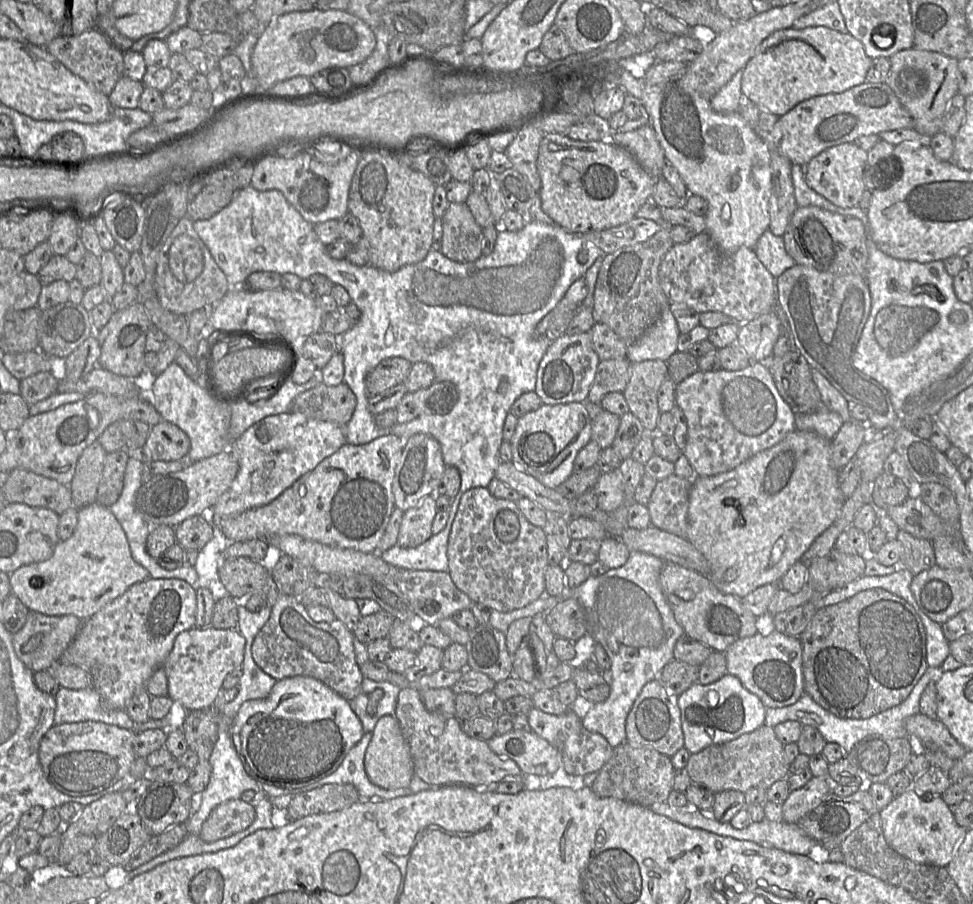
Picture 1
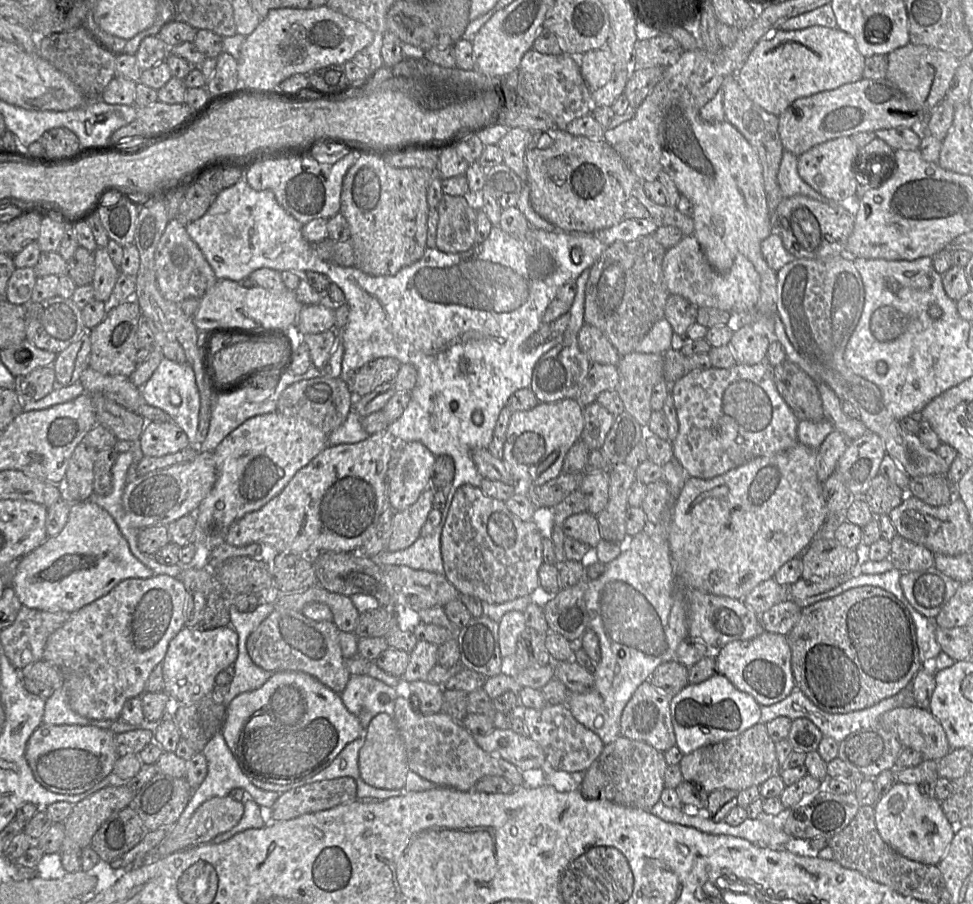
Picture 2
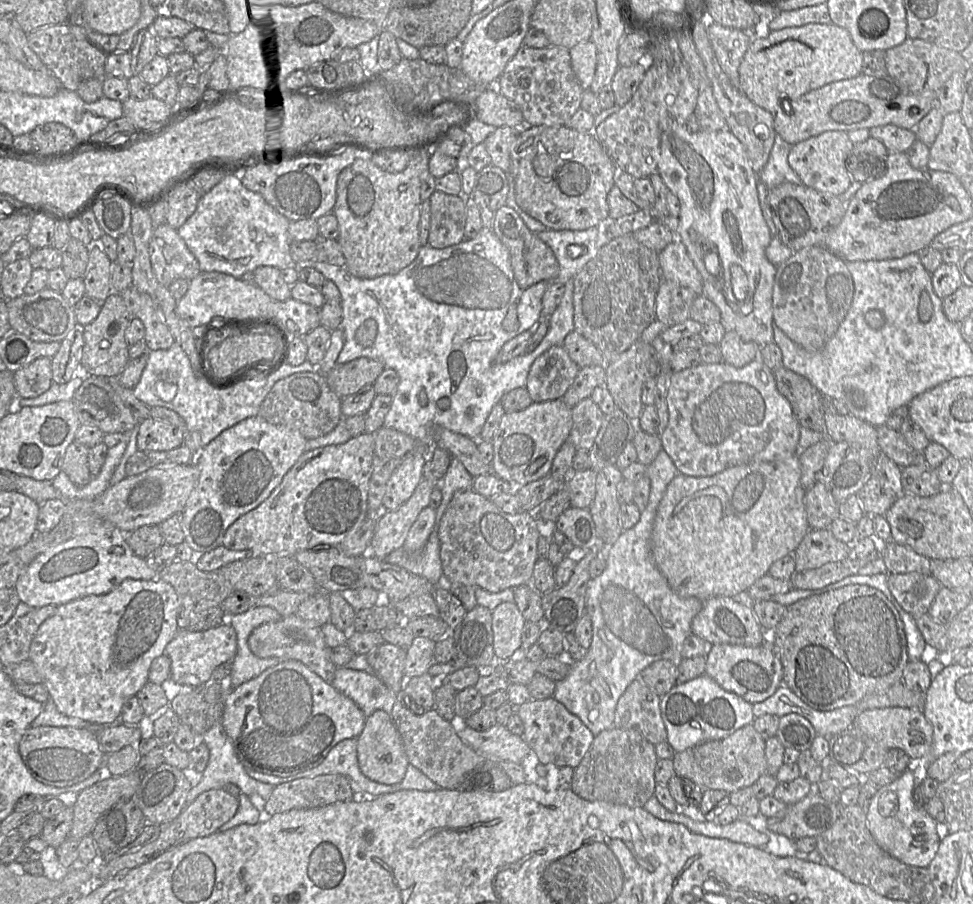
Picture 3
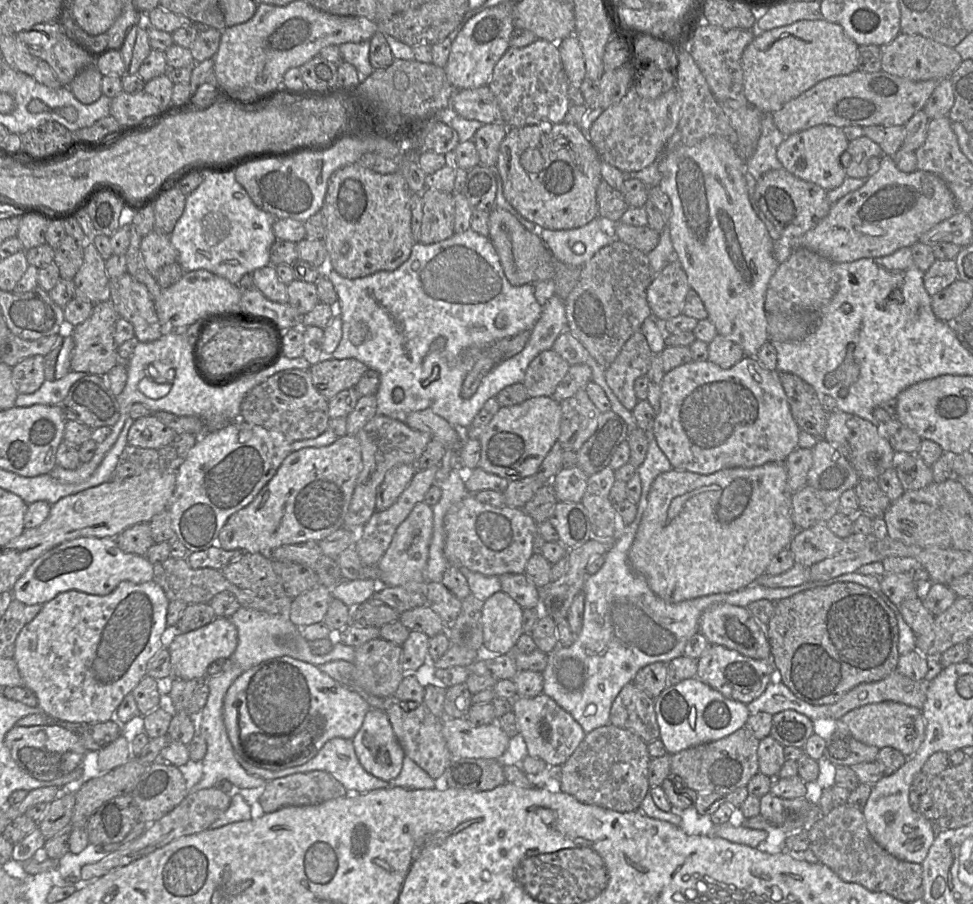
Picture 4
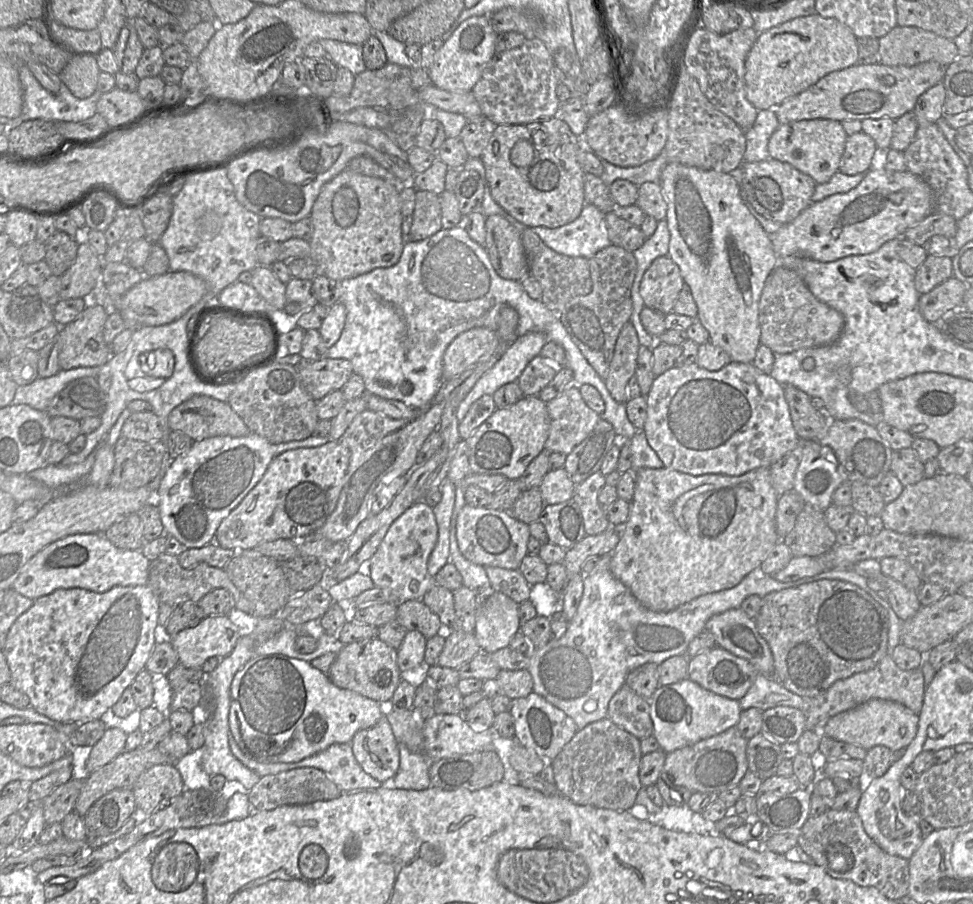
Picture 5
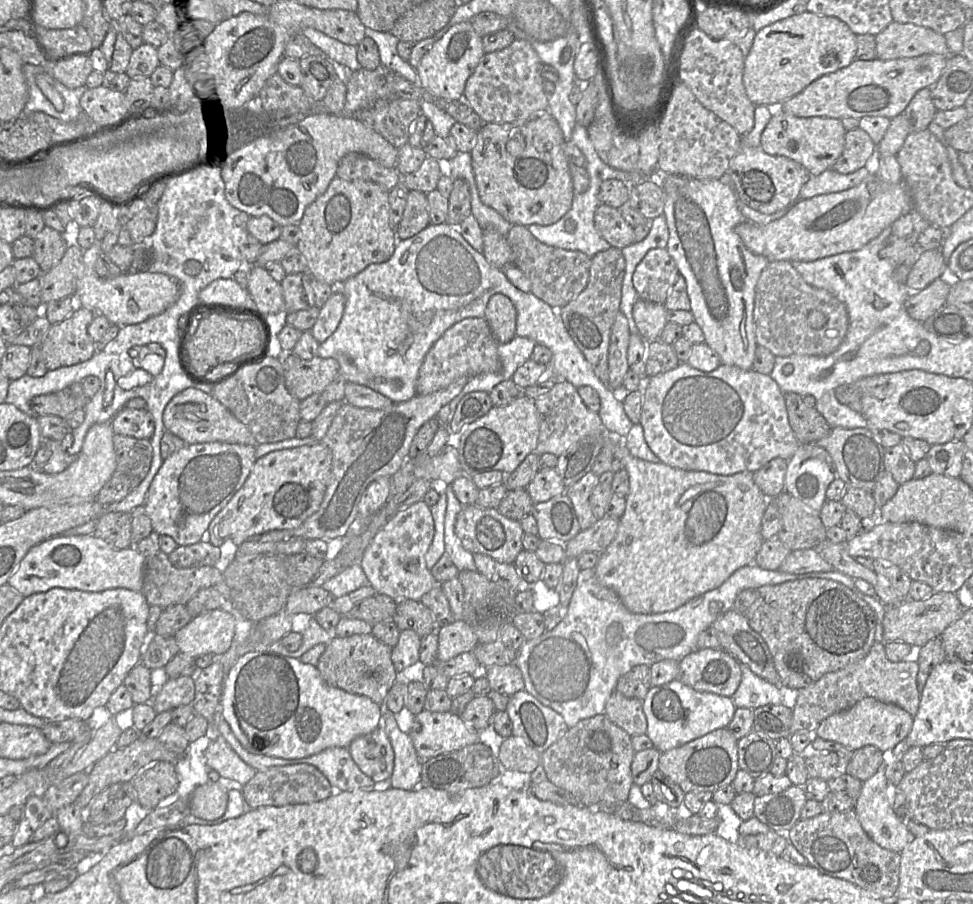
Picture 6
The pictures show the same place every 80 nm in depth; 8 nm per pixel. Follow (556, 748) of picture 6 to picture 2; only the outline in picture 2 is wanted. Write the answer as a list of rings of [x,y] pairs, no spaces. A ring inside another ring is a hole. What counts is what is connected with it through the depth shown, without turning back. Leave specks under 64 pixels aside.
[[[619,736],[605,744],[599,757],[583,773],[579,791],[587,799],[609,800],[613,803],[650,811],[660,801],[667,767],[663,752],[648,744]]]

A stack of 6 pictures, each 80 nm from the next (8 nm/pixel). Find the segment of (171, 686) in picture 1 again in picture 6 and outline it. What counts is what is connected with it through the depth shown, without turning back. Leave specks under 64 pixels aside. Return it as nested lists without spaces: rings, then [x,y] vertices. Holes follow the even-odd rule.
[[[223,608],[208,611],[197,615],[175,635],[179,652],[196,658],[204,654],[223,655],[233,643],[235,635],[235,620],[233,616]]]

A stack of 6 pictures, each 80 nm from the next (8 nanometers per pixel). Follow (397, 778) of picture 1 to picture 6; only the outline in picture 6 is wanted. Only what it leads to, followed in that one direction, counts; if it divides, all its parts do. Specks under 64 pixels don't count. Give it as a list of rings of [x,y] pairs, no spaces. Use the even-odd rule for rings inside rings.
[[[382,726],[355,738],[348,750],[359,769],[375,783],[391,778],[395,754]]]

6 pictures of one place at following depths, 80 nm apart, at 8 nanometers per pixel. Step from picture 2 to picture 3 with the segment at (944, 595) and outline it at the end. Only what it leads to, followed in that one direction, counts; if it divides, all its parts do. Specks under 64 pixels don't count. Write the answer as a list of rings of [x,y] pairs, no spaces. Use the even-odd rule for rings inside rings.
[[[888,574],[888,587],[900,606],[912,616],[928,613],[942,585],[932,574]]]

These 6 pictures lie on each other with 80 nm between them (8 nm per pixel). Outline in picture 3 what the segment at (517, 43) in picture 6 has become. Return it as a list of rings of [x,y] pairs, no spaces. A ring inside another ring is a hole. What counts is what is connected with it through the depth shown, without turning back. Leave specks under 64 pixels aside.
[[[555,45],[544,48],[521,46],[506,64],[493,87],[521,110],[526,126],[565,125],[572,115],[581,108],[583,90],[572,70],[569,50]]]

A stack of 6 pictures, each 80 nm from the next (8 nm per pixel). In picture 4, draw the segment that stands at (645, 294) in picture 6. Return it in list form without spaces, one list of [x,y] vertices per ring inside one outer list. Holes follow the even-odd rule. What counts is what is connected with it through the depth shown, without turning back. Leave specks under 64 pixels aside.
[[[668,262],[654,277],[647,289],[652,316],[666,321],[682,314],[690,285],[679,262]]]

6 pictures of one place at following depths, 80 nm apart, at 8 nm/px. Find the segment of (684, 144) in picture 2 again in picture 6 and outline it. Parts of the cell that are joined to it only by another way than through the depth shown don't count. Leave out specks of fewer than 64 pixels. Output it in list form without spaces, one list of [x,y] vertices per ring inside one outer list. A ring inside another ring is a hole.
[[[675,176],[662,180],[661,185],[665,192],[664,215],[669,230],[666,250],[685,279],[690,312],[704,333],[704,342],[719,356],[722,364],[752,369],[758,346],[754,324],[756,285],[770,260],[752,253],[736,233],[736,227],[746,218],[737,206],[737,197],[729,182]]]

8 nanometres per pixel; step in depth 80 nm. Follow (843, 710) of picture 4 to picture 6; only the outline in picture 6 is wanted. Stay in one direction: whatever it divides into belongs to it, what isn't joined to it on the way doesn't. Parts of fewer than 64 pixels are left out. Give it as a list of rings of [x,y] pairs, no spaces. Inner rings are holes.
[[[876,641],[868,654],[848,666],[826,673],[811,685],[798,690],[793,711],[790,733],[796,731],[816,731],[828,716],[846,710],[863,698],[872,697],[886,703],[895,704],[913,717],[920,704],[917,686],[919,666],[917,661],[890,661],[885,653],[885,642]]]

